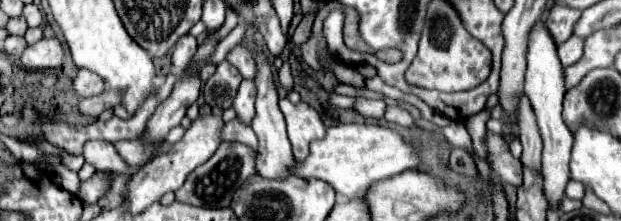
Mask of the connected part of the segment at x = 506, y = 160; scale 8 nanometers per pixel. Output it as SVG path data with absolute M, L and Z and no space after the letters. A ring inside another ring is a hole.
M488 134L488 164L500 174L500 178L512 186L522 186L522 162L512 158L506 142L500 134Z

